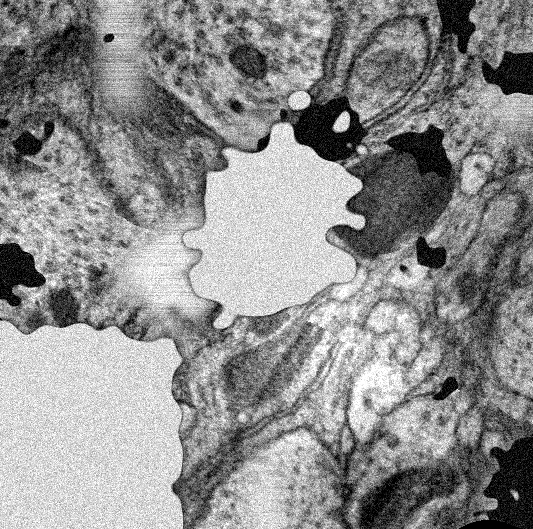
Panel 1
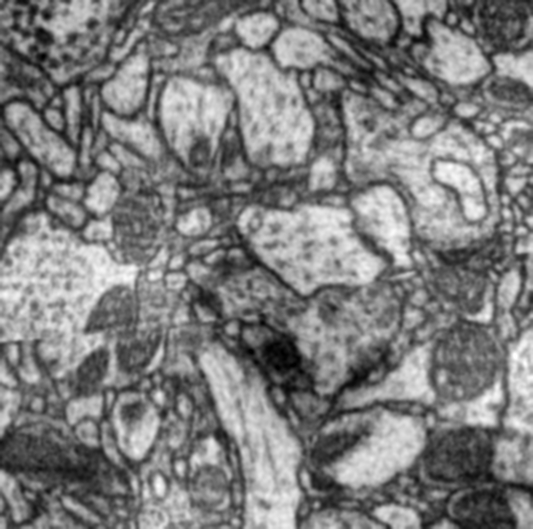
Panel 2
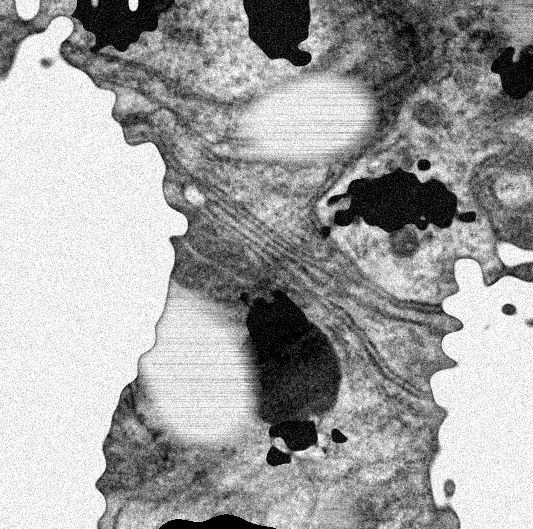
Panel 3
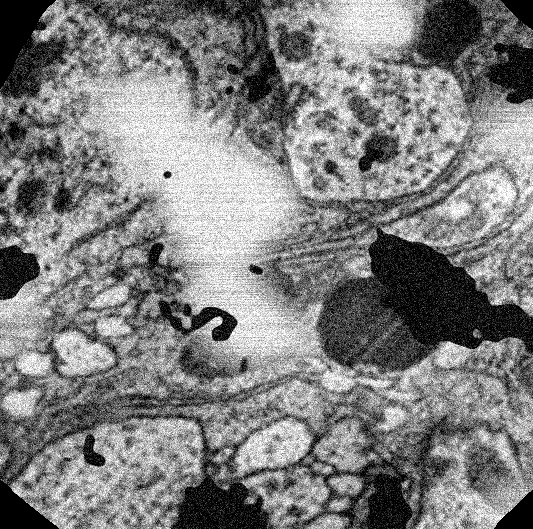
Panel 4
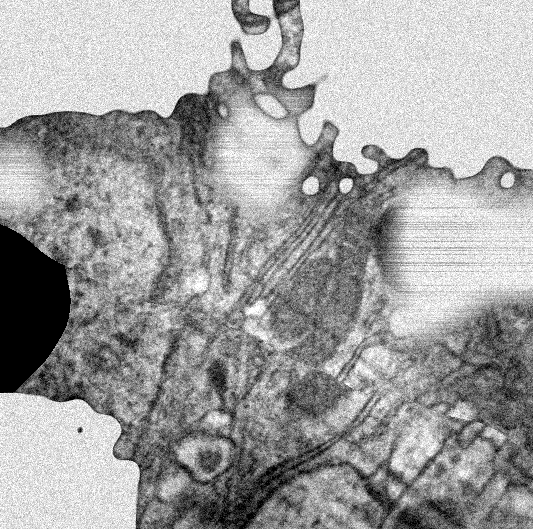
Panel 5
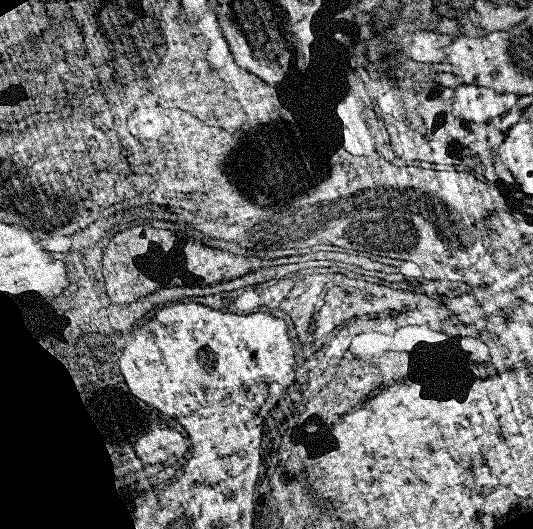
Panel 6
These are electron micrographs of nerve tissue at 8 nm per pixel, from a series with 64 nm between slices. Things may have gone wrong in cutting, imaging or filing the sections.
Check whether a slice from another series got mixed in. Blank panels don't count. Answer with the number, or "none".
2

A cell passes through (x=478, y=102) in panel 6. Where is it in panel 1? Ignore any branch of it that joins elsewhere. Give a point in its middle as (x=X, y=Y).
(x=390, y=376)

